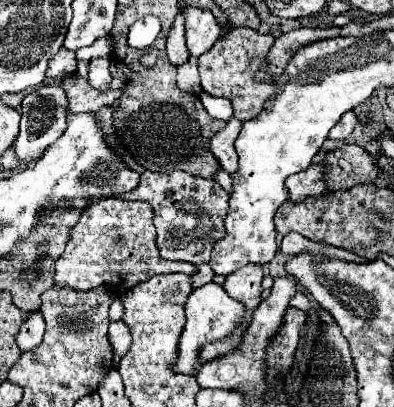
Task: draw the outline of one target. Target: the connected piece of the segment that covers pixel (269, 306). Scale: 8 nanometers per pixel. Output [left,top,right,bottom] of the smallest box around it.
[196,277,296,389]

